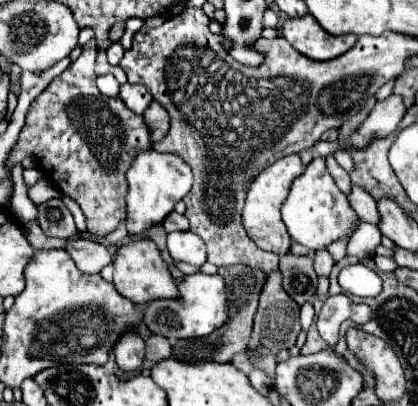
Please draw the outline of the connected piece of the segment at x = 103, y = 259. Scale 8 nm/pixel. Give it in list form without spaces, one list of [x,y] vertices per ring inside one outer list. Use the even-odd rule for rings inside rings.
[[[79,238],[75,242],[69,242],[65,246],[65,250],[71,254],[71,258],[75,260],[77,268],[85,274],[97,274],[101,272],[107,264],[111,264],[111,252],[105,244],[99,244],[95,240],[85,240]]]

